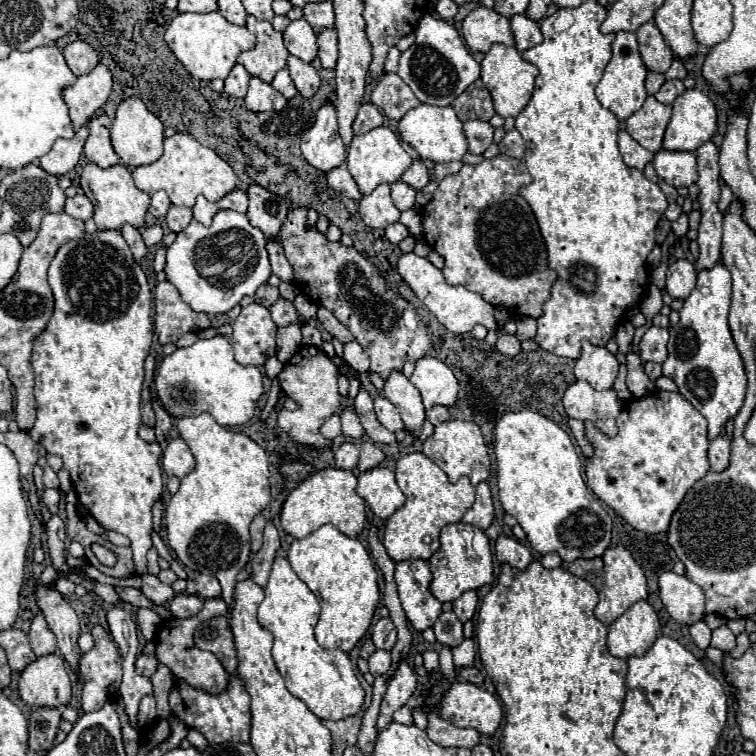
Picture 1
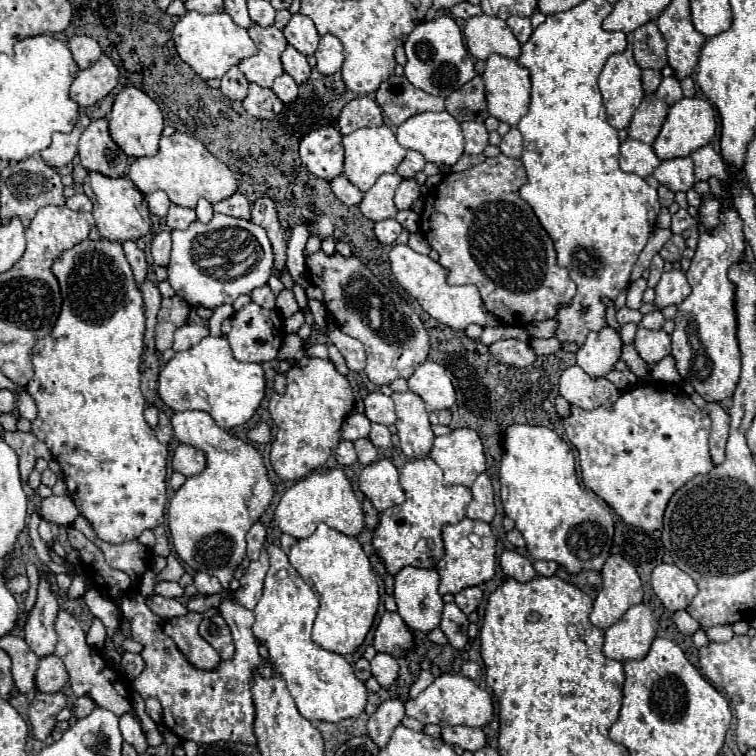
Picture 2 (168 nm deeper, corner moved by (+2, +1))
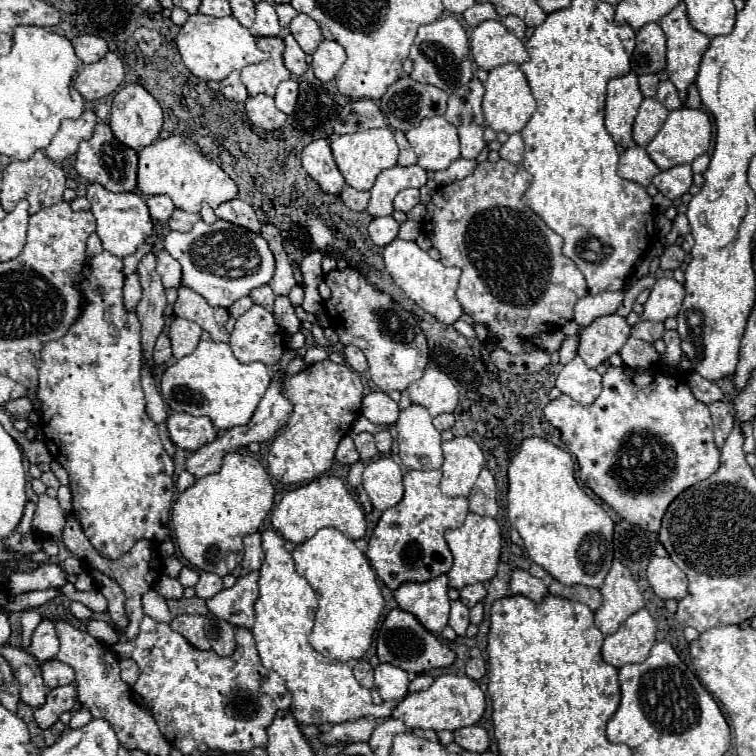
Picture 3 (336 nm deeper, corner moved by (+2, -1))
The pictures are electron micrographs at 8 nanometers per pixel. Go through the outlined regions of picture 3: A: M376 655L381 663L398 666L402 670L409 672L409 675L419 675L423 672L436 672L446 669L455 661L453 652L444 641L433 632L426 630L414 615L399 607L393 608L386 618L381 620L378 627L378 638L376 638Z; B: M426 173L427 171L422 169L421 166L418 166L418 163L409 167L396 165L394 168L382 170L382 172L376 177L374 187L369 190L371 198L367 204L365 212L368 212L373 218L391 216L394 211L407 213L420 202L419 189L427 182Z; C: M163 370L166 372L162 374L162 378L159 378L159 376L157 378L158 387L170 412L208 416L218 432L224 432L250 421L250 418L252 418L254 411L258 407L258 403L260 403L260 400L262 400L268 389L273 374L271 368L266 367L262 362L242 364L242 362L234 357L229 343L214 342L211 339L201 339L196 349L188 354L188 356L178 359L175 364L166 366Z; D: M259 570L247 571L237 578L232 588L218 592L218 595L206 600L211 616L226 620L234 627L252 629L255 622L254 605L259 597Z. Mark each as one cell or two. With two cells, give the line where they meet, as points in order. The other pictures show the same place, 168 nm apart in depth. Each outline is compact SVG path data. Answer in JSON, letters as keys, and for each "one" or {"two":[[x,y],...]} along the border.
{"A":"one","B":{"two":[[418,189],[416,187],[405,187],[402,189],[392,200],[392,207],[395,210]]},"C":"one","D":"one"}

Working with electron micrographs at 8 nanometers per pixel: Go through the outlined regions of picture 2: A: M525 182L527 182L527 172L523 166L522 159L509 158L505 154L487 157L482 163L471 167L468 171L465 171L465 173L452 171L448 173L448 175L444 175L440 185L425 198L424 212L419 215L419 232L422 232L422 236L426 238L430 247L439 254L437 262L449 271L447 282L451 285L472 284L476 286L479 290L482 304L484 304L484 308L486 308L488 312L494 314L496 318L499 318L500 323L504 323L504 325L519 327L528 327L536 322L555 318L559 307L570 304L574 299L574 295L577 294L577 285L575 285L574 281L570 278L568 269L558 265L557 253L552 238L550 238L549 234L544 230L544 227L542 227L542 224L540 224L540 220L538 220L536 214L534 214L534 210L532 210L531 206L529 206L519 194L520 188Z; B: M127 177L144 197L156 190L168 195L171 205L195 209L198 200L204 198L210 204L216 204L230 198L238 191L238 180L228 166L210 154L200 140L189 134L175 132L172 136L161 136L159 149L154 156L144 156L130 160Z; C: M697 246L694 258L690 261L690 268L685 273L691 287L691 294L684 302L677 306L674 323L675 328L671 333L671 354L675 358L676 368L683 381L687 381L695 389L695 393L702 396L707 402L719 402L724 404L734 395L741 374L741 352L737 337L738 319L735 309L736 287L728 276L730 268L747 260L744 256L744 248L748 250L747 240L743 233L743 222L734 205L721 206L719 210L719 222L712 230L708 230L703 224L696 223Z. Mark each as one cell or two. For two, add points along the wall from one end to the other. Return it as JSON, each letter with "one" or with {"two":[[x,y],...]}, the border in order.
{"A":"one","B":"one","C":"one"}

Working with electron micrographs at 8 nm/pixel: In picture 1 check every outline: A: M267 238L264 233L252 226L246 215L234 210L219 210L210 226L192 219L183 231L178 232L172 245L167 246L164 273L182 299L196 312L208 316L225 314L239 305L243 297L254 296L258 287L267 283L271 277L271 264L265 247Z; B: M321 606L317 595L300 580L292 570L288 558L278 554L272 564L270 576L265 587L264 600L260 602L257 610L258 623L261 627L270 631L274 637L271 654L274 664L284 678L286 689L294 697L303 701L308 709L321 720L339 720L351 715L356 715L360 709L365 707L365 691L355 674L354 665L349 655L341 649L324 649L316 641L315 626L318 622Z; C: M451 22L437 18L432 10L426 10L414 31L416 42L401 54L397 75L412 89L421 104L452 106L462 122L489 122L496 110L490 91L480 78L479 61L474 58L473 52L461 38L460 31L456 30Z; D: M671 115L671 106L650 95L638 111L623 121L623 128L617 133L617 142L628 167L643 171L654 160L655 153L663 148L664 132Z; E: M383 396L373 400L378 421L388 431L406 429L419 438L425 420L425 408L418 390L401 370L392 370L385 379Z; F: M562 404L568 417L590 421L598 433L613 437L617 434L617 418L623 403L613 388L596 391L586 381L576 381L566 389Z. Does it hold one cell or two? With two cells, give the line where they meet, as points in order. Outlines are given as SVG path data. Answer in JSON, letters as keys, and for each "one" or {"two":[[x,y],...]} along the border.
{"A":"one","B":"one","C":{"two":[[479,78],[461,92],[450,103],[451,105]]},"D":{"two":[[623,127],[635,140],[654,154]]},"E":{"two":[[383,396],[395,406],[405,428]]},"F":"one"}

